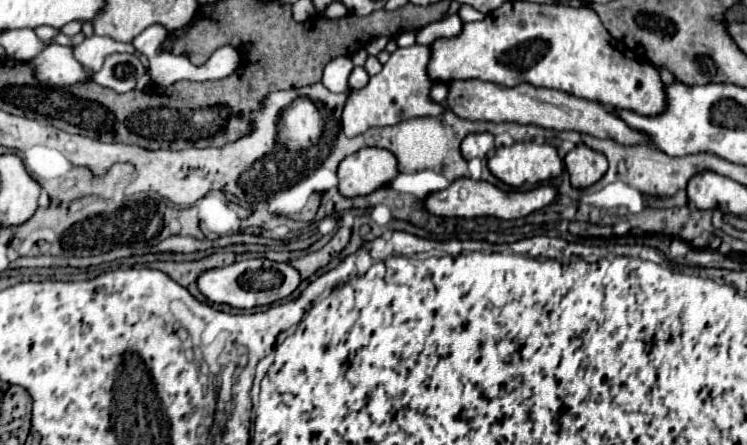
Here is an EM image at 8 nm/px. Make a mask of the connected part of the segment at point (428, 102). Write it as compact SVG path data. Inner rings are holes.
M413 45L409 51L395 51L383 65L383 69L377 75L373 75L363 89L349 93L341 117L343 133L347 137L355 137L371 127L397 125L413 117L443 115L447 107L431 99L431 87L435 85L435 81L427 73L429 61L431 61L429 45Z

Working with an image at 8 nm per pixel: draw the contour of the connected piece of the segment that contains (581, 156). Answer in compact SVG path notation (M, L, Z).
M577 145L571 153L567 153L565 167L571 175L571 185L575 189L585 189L605 175L607 159L599 151L593 151L585 145Z

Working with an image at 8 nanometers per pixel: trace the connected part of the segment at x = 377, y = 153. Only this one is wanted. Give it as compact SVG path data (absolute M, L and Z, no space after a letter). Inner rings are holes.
M365 147L341 161L337 169L339 193L343 197L369 195L375 189L389 185L397 175L397 159L391 151Z

